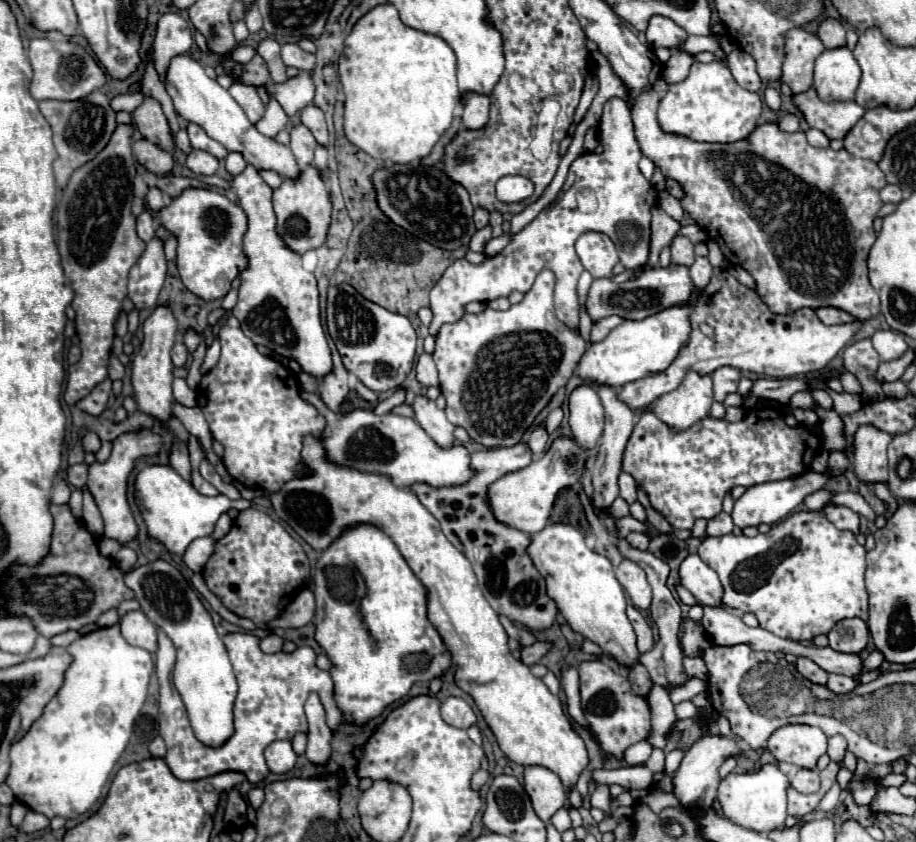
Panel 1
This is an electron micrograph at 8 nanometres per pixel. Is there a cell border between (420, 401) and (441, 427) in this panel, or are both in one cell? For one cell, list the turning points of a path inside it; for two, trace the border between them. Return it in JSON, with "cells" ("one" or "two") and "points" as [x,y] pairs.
{"cells":"one","points":[[432,414]]}

